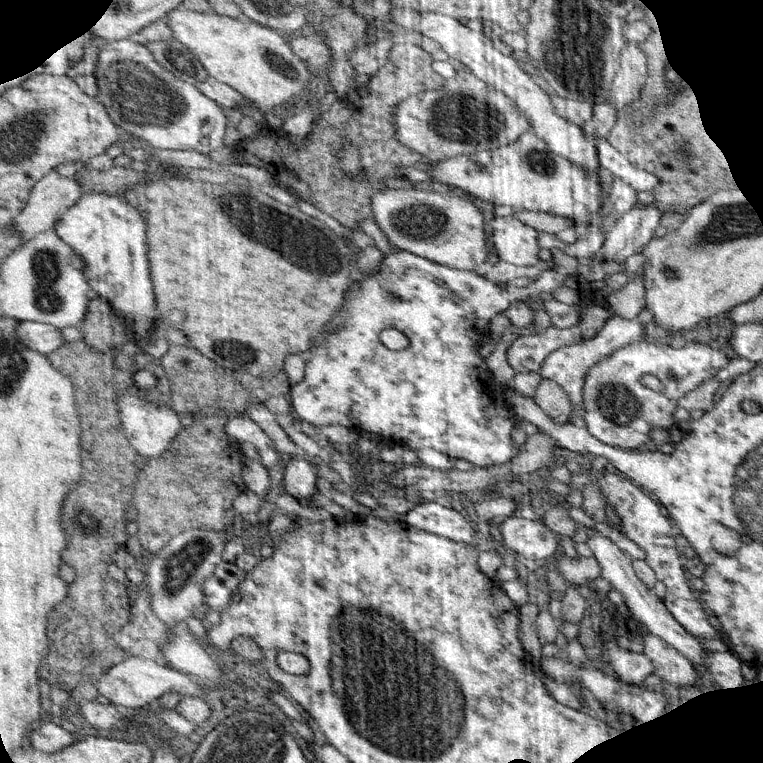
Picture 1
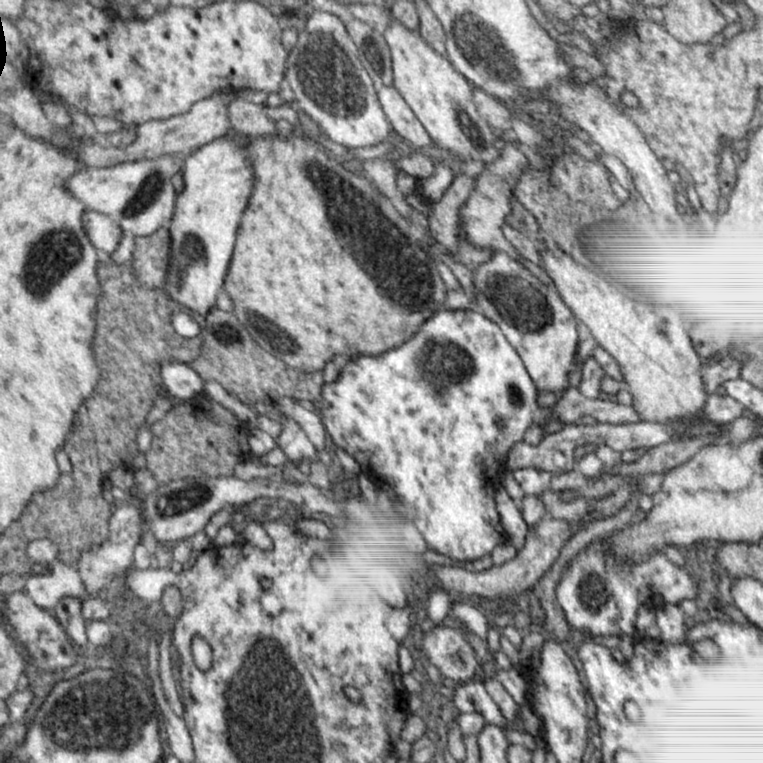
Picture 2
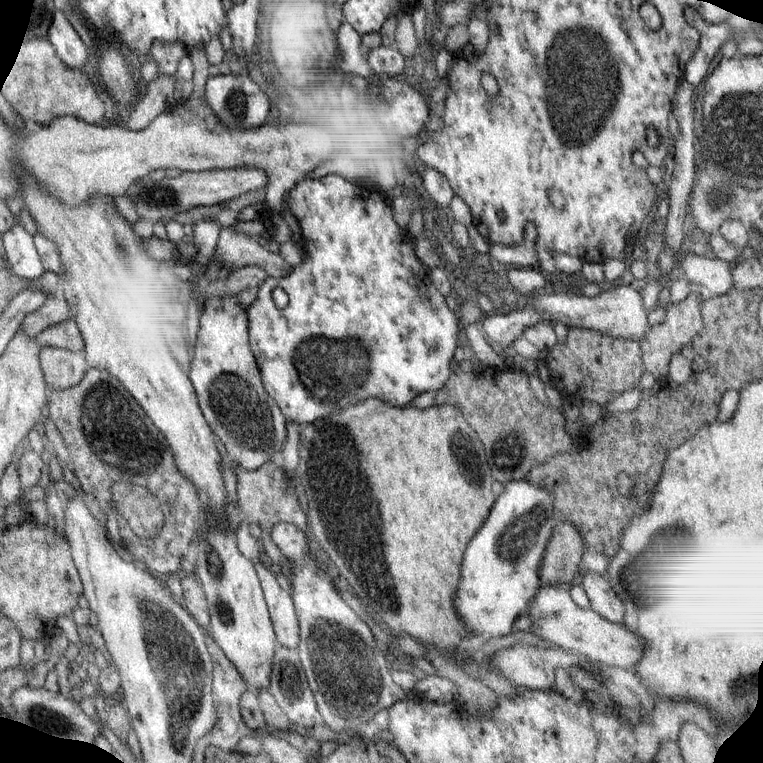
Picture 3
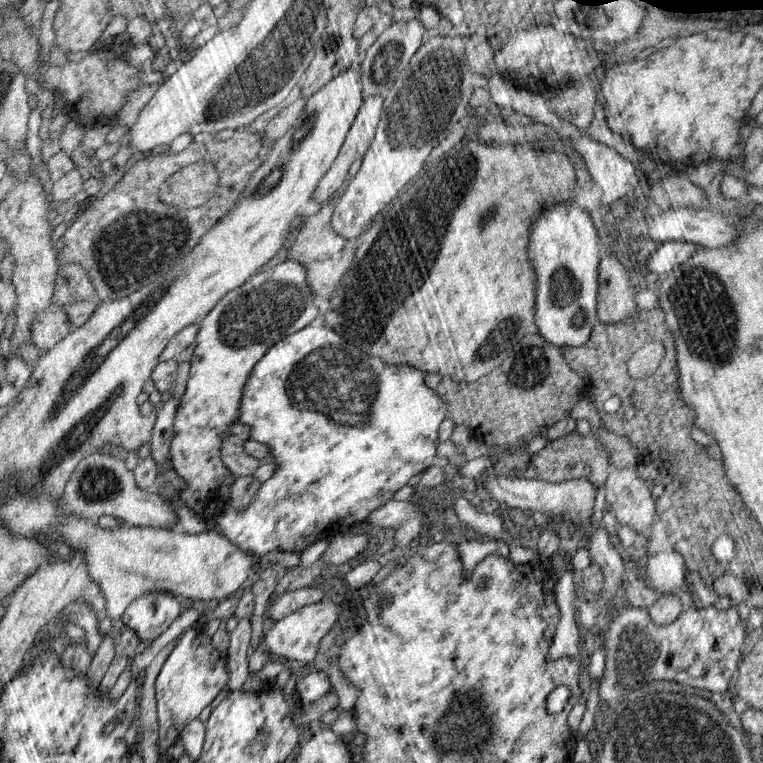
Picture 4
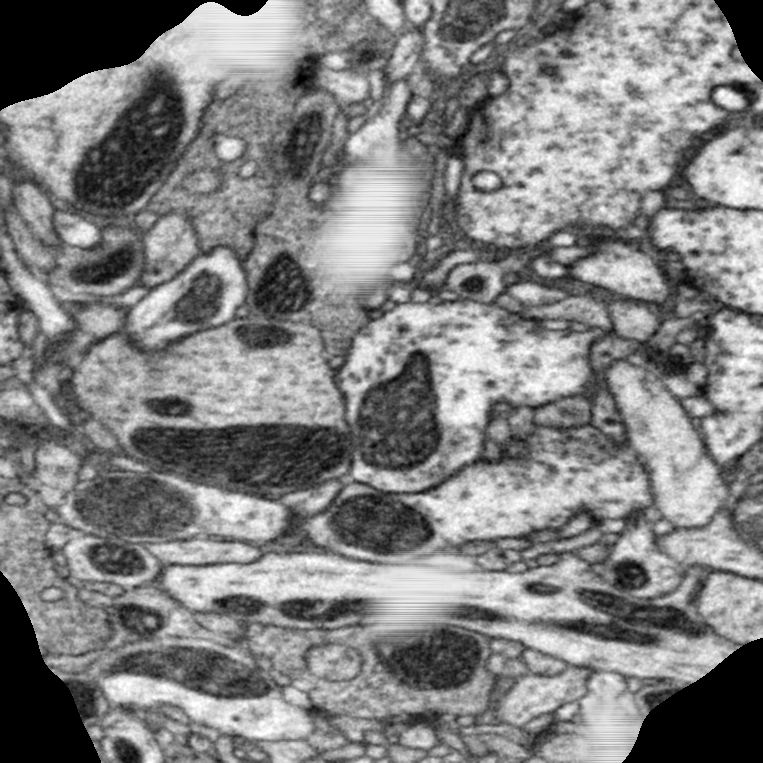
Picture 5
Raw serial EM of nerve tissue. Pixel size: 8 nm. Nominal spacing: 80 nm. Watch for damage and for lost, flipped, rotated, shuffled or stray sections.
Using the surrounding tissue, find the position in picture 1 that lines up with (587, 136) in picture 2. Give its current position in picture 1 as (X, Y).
(394, 31)

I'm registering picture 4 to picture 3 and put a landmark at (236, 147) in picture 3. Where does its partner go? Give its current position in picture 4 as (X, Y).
(165, 555)

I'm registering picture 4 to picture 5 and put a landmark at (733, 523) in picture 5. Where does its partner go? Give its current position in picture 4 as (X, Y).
(83, 596)

